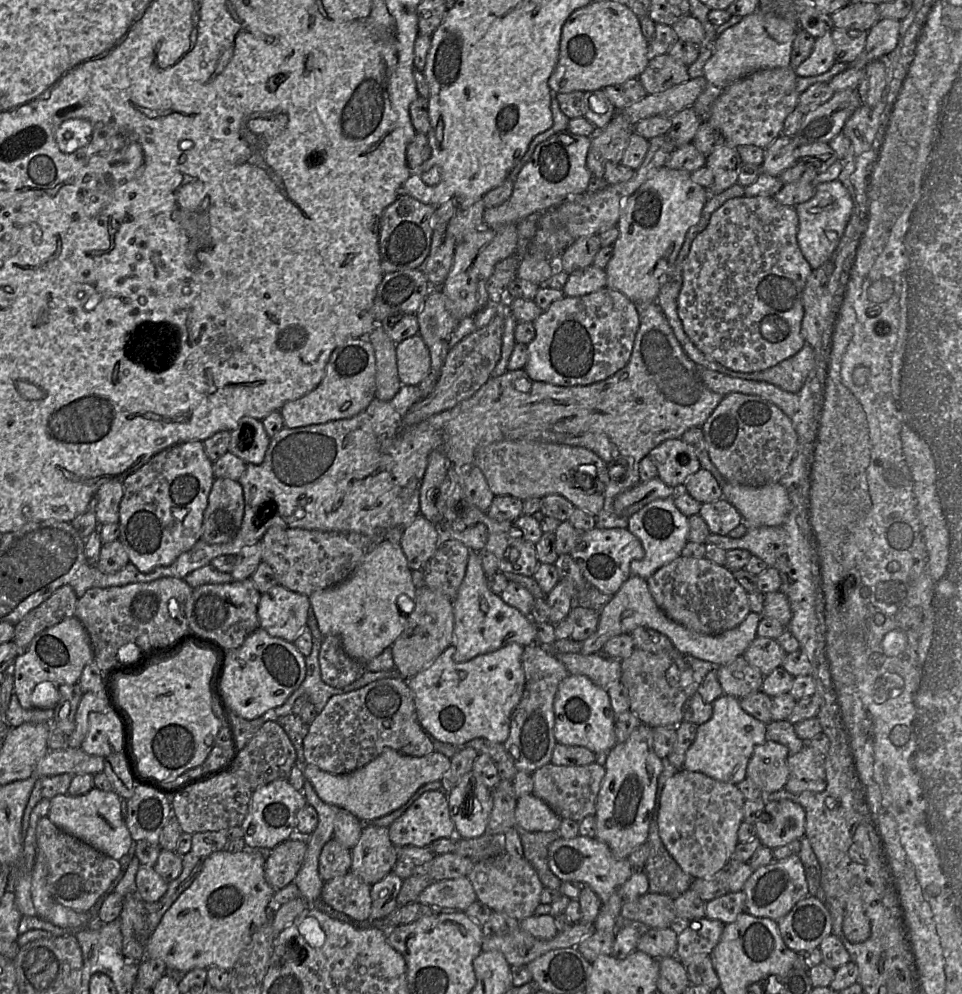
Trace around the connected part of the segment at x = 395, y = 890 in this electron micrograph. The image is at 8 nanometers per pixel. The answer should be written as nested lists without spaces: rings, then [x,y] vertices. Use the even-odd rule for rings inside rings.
[[[393,871],[389,872],[381,880],[371,885],[371,920],[382,920],[396,907],[397,896],[403,885],[403,879]]]

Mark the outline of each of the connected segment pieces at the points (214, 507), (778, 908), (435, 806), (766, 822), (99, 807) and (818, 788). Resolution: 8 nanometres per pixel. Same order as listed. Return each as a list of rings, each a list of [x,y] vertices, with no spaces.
[[[215,478],[204,511],[201,540],[208,544],[230,542],[238,533],[245,502],[238,481]]]
[[[791,855],[758,868],[746,881],[743,891],[746,894],[744,912],[755,917],[770,918],[777,922],[788,914],[799,900],[809,895],[808,883],[801,859],[798,855]]]
[[[442,789],[424,792],[389,826],[389,836],[396,847],[413,845],[427,847],[439,838],[456,837],[456,827],[449,811],[448,794]]]
[[[791,800],[767,802],[754,826],[761,846],[770,849],[787,846],[805,835],[806,813],[802,806]]]
[[[94,787],[77,797],[57,795],[50,799],[48,817],[64,832],[118,861],[129,852],[133,843],[122,816],[121,797],[115,791],[102,791]]]
[[[804,745],[796,754],[788,758],[789,777],[785,789],[793,794],[804,791],[822,792],[826,788],[825,756],[817,750]]]

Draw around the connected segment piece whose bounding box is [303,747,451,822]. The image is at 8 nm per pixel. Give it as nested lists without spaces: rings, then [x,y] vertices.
[[[386,747],[374,760],[349,773],[333,774],[306,763],[303,774],[323,801],[370,822],[402,807],[423,785],[441,780],[450,765],[451,758],[438,751],[418,757]]]

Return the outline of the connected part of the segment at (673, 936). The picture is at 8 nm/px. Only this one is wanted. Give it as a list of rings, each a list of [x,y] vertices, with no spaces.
[[[644,929],[637,944],[637,950],[647,953],[654,959],[676,957],[678,946],[678,929]]]

